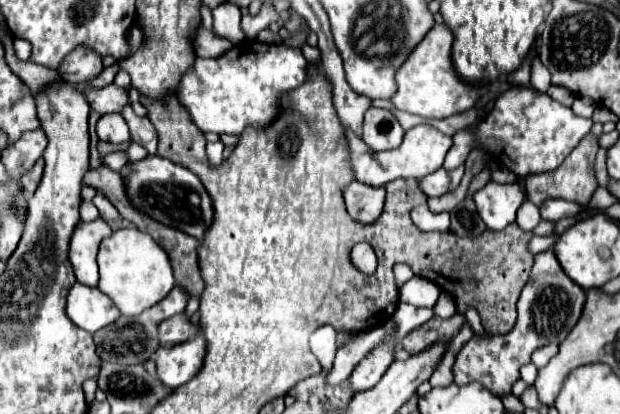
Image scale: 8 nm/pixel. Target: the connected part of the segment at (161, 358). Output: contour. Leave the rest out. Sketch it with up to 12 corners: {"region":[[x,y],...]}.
{"region":[[201,335],[155,351],[159,381],[187,383],[203,365]]}

